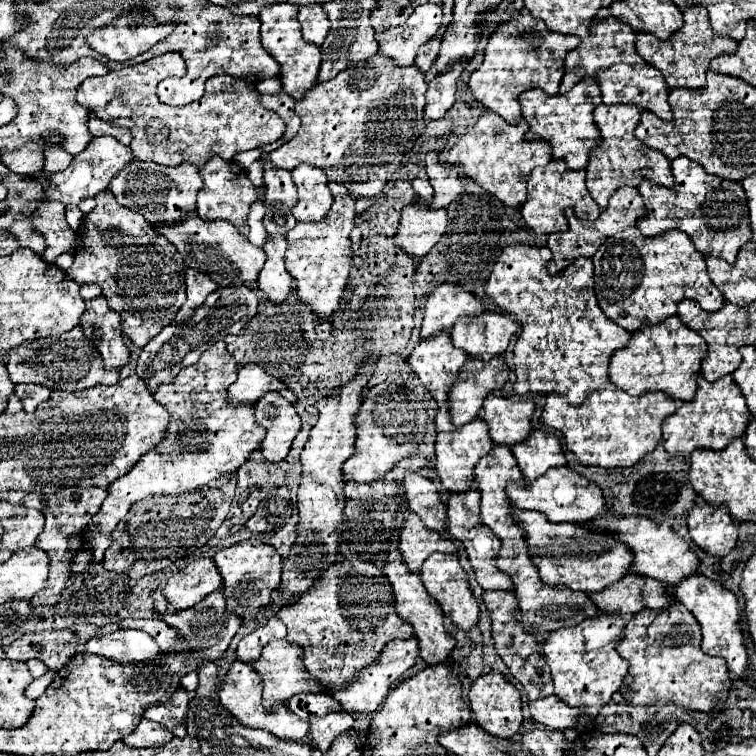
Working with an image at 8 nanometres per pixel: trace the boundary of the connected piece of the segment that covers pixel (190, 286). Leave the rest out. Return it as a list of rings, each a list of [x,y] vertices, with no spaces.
[[[187,269],[187,273],[185,273],[185,285],[187,285],[187,301],[181,307],[181,311],[177,313],[177,317],[173,319],[173,323],[189,319],[195,313],[195,309],[201,307],[201,303],[205,301],[205,297],[219,287],[209,275],[197,271],[197,269]]]

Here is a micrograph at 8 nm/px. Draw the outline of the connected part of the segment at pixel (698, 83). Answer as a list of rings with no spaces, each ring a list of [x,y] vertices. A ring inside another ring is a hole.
[[[687,7],[683,11],[685,25],[679,33],[675,33],[669,41],[661,41],[649,33],[637,33],[637,53],[653,67],[657,67],[669,89],[703,89],[705,87],[705,73],[709,69],[711,59],[719,55],[729,55],[737,51],[737,41],[725,39],[721,35],[713,35],[709,17],[705,7]]]

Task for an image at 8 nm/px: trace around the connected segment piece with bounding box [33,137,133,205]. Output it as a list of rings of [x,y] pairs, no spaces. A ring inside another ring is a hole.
[[[93,137],[85,147],[85,151],[75,155],[71,165],[63,173],[53,173],[47,177],[47,181],[43,173],[37,173],[33,175],[33,179],[41,183],[47,201],[59,201],[63,205],[79,205],[79,201],[95,197],[99,191],[107,189],[113,175],[117,175],[117,171],[121,171],[121,167],[125,167],[125,163],[129,161],[133,161],[133,153],[127,145],[121,145],[113,137]]]

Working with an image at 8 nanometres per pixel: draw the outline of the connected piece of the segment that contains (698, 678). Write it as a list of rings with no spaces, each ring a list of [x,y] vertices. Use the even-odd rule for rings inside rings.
[[[681,603],[665,609],[665,631],[657,623],[659,611],[641,611],[625,627],[619,655],[629,661],[629,671],[621,685],[621,695],[633,705],[677,705],[689,711],[709,713],[723,709],[729,695],[729,671],[721,657],[709,657],[701,649],[701,629],[693,613]]]

